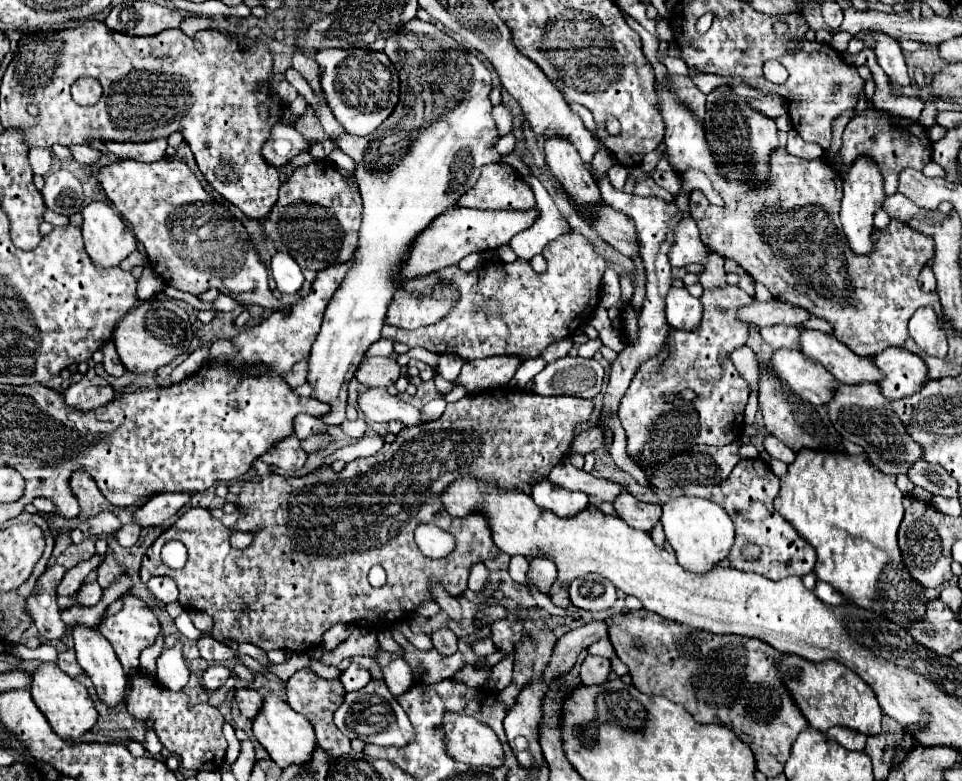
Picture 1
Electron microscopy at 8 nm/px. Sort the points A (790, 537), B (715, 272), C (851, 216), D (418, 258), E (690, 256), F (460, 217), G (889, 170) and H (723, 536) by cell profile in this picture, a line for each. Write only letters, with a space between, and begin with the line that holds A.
A
B
C
D F
E
G
H

